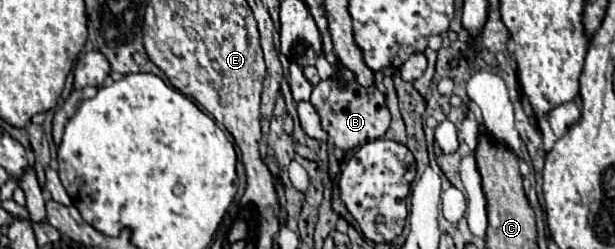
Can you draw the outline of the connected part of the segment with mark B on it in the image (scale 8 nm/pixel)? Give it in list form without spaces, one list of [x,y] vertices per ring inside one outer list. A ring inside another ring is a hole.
[[[343,70],[343,78],[347,80],[347,90],[339,90],[333,80],[321,80],[311,94],[311,104],[321,118],[321,128],[329,134],[329,140],[341,152],[349,152],[369,140],[383,138],[389,128],[389,110],[385,106],[385,96],[373,84],[371,88],[363,88],[353,80],[349,70]]]

